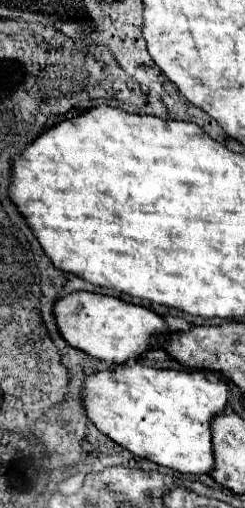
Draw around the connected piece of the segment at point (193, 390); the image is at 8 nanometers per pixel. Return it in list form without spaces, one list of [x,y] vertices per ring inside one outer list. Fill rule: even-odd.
[[[125,363],[125,365],[117,365],[115,369],[105,369],[105,371],[99,371],[99,373],[93,373],[91,377],[87,377],[87,381],[83,383],[83,407],[87,411],[87,417],[93,421],[93,425],[105,433],[107,437],[111,437],[115,443],[119,443],[121,447],[125,447],[127,451],[135,453],[137,457],[145,457],[157,465],[163,465],[163,467],[169,467],[169,469],[175,469],[175,471],[181,471],[181,473],[195,473],[195,475],[201,475],[201,473],[211,473],[213,469],[213,443],[211,443],[211,429],[209,429],[209,421],[217,415],[217,413],[223,413],[227,411],[227,393],[229,393],[229,387],[227,383],[219,378],[217,373],[208,370],[193,370],[193,371],[180,371],[175,369],[153,369],[153,367],[147,367],[147,365],[141,365],[141,363]]]

